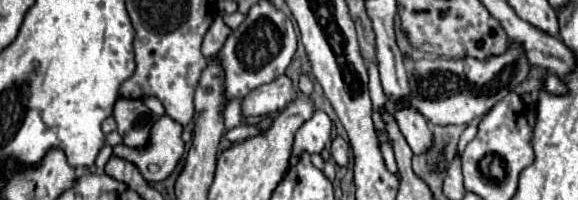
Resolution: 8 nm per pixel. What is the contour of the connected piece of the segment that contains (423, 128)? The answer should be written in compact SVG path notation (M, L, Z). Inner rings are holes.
M398 110L396 122L400 126L402 136L406 138L408 146L416 156L428 152L434 146L434 134L428 128L422 114L416 114L416 110Z

